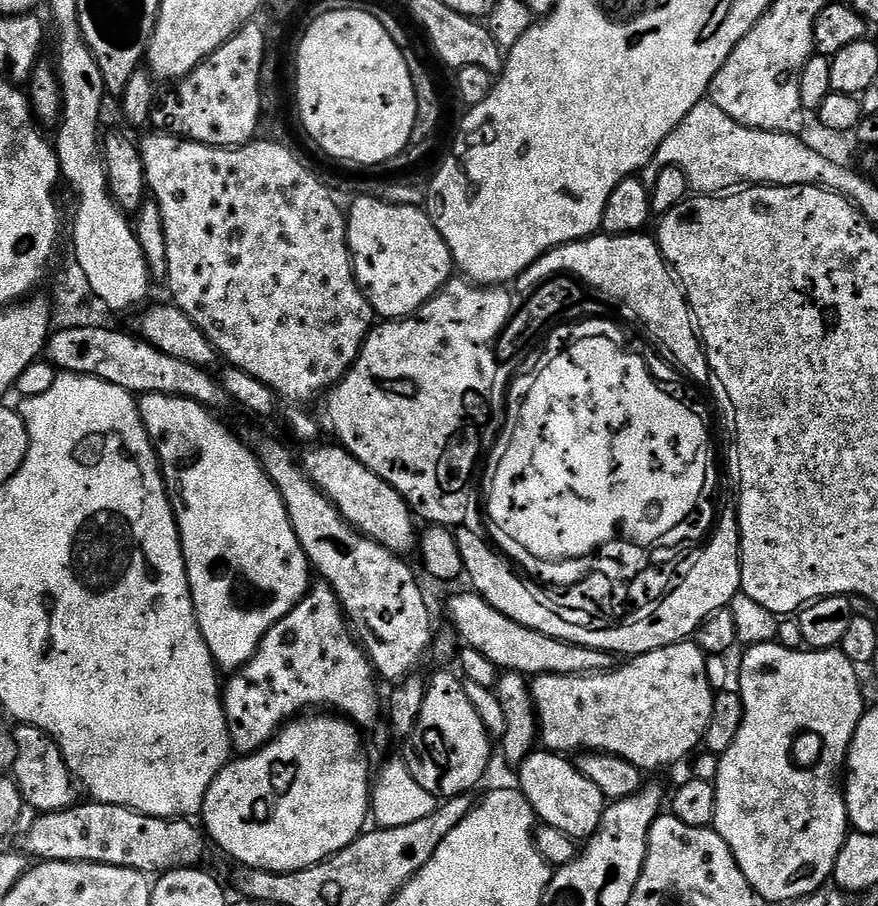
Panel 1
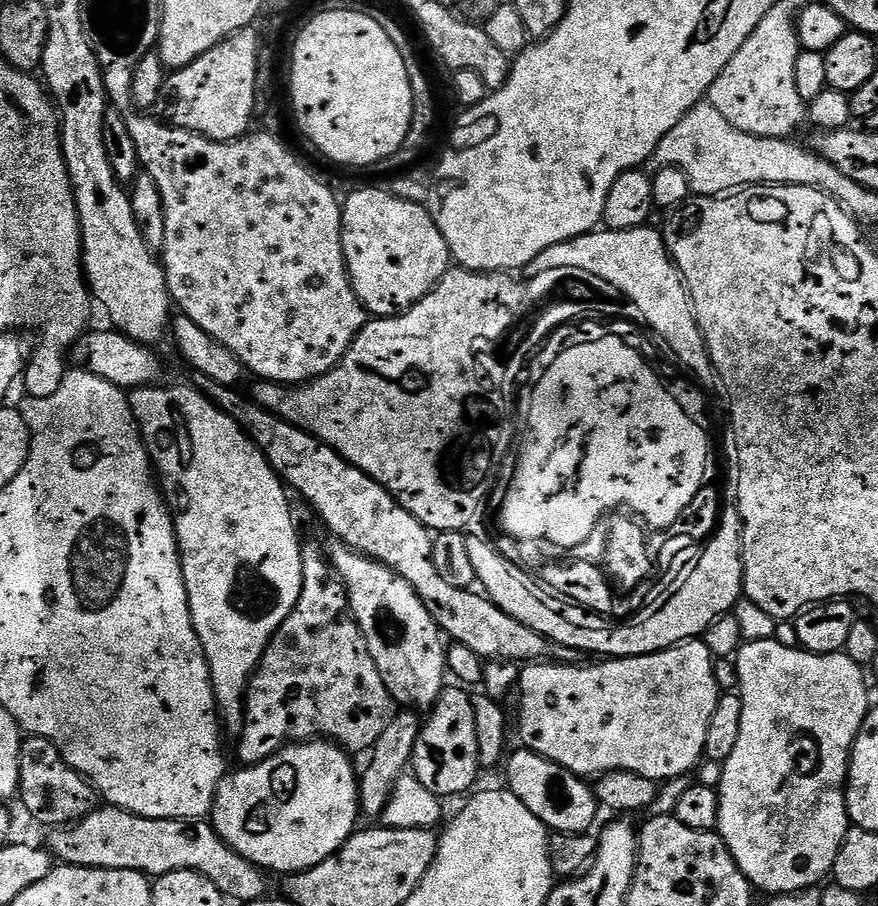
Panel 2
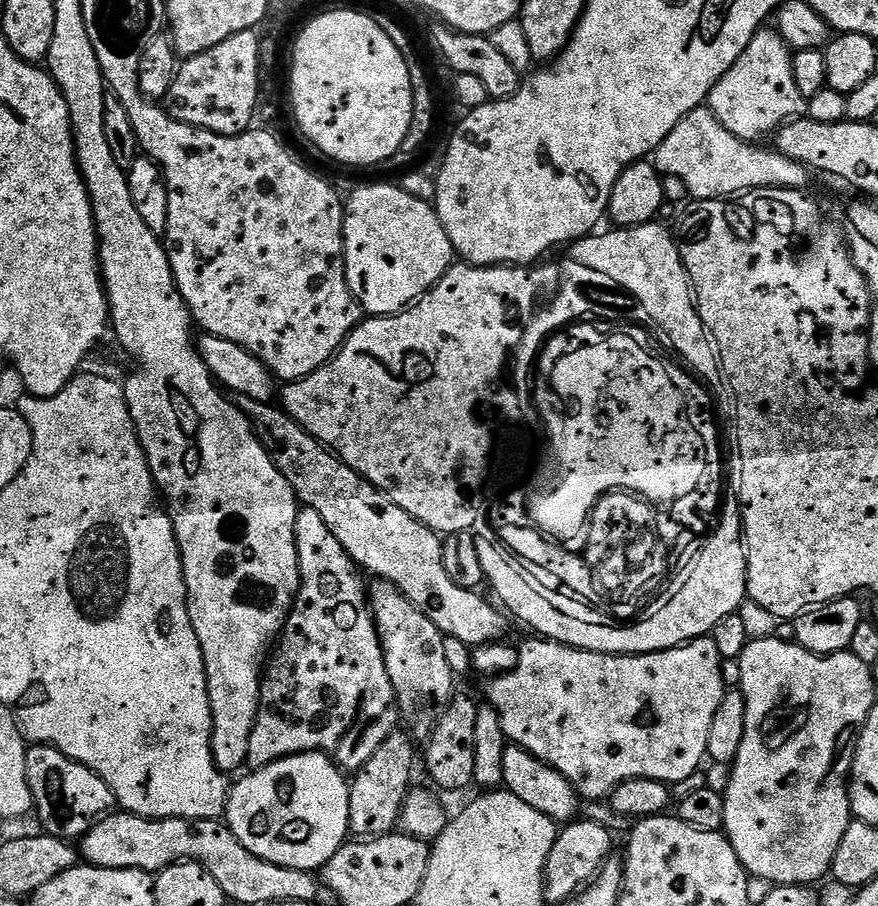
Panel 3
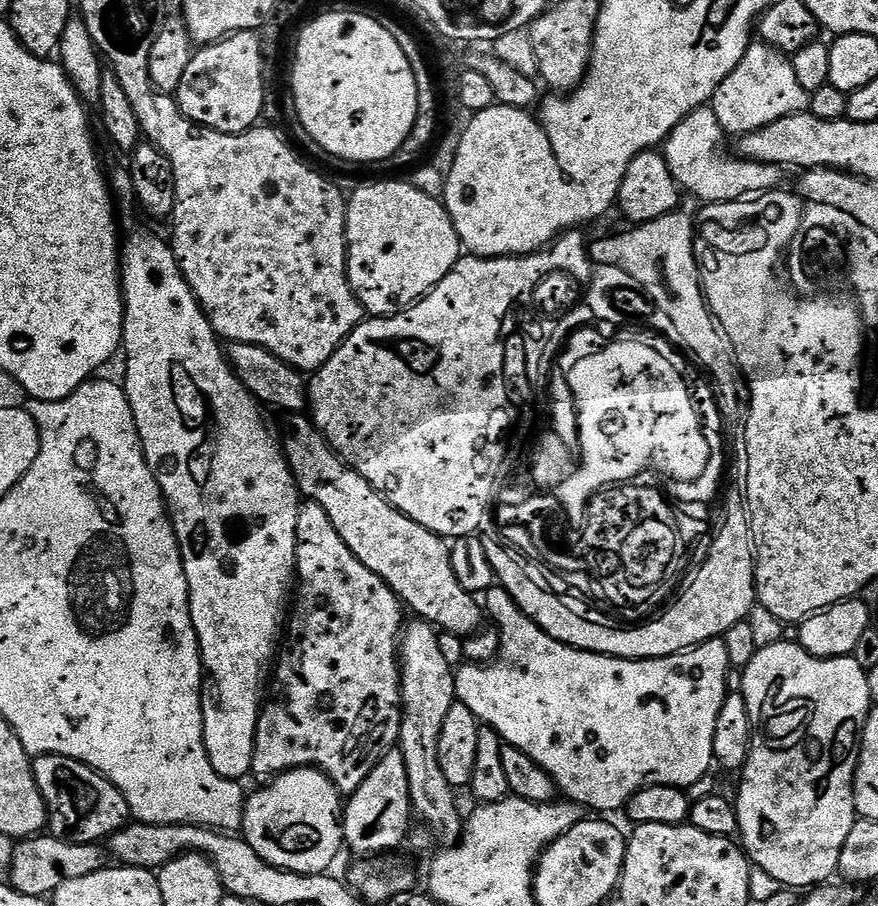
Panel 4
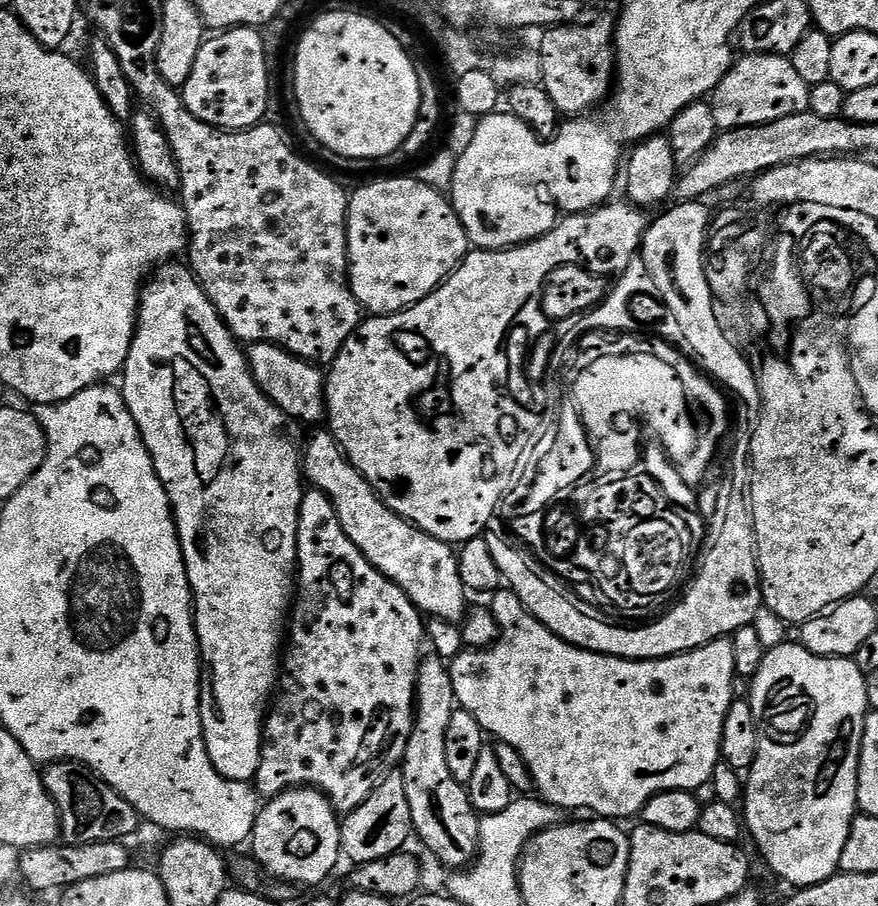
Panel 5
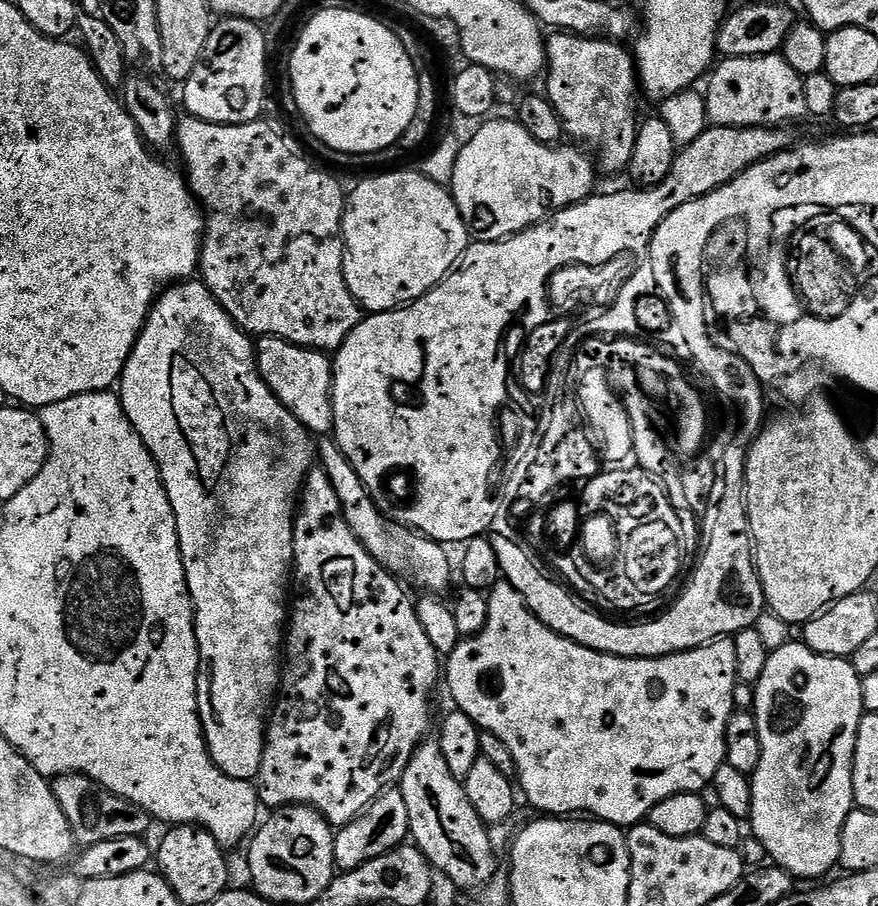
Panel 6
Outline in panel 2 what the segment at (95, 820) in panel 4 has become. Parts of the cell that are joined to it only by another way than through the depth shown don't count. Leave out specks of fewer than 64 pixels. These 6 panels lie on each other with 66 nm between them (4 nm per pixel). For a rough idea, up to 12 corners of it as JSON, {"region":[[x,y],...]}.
{"region":[[52,741],[20,745],[18,800],[55,830],[96,811],[98,793]]}

